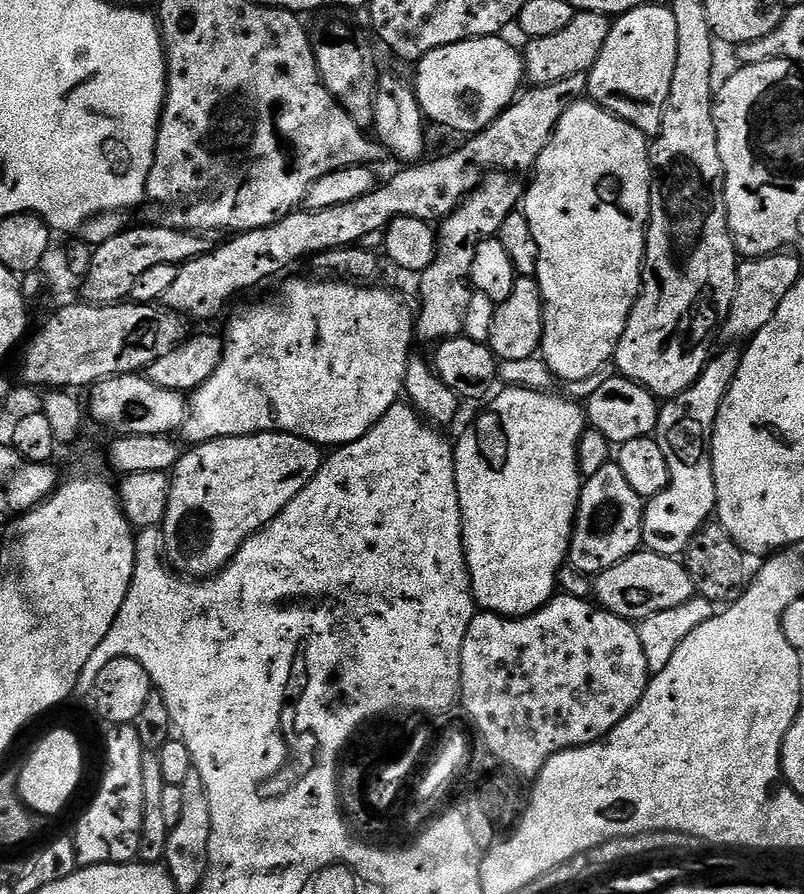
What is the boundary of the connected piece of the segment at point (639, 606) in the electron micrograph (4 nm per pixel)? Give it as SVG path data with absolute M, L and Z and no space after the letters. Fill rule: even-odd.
M638 550L612 568L599 573L596 580L595 603L606 612L633 622L662 614L662 610L674 610L696 596L696 587L679 559L657 552Z

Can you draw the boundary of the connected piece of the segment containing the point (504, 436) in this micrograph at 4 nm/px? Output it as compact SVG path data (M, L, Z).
M511 386L505 387L503 390L505 392L498 393L499 391L497 391L487 401L488 409L461 434L460 441L455 441L454 455L456 457L458 502L462 514L462 542L464 543L464 557L468 563L468 576L472 580L472 599L485 612L515 618L537 612L542 605L557 595L556 579L560 576L560 567L565 567L568 559L568 546L572 541L572 527L576 521L576 506L580 501L582 477L576 454L582 434L586 430L586 412L575 399L559 400L558 397L552 396L553 394L549 394L547 391Z

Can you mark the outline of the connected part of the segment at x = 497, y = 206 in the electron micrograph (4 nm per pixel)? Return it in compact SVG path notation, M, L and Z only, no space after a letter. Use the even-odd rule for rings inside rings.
M493 172L491 174L485 175L484 179L480 181L480 186L471 192L467 198L459 206L453 210L449 214L449 216L445 216L443 220L439 221L438 224L438 235L436 238L436 257L432 262L430 262L430 266L426 269L426 271L419 273L418 280L420 280L420 312L418 308L418 315L414 320L414 332L417 337L420 336L424 340L432 340L431 342L439 342L441 340L451 340L453 336L461 335L465 331L465 320L470 311L470 304L468 304L468 292L470 293L470 288L465 281L468 280L468 275L470 274L470 262L474 262L474 250L478 247L478 245L483 240L493 239L499 233L500 227L502 226L502 222L506 222L506 218L510 215L511 212L517 211L518 205L522 200L522 184L520 188L520 184L515 175L505 174L503 172Z

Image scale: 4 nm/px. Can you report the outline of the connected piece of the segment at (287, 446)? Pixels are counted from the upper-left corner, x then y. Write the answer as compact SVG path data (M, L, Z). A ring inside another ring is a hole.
M285 432L218 438L189 447L170 473L172 485L162 525L162 556L168 567L185 578L211 578L223 570L232 555L311 482L322 463L320 452L321 445Z

